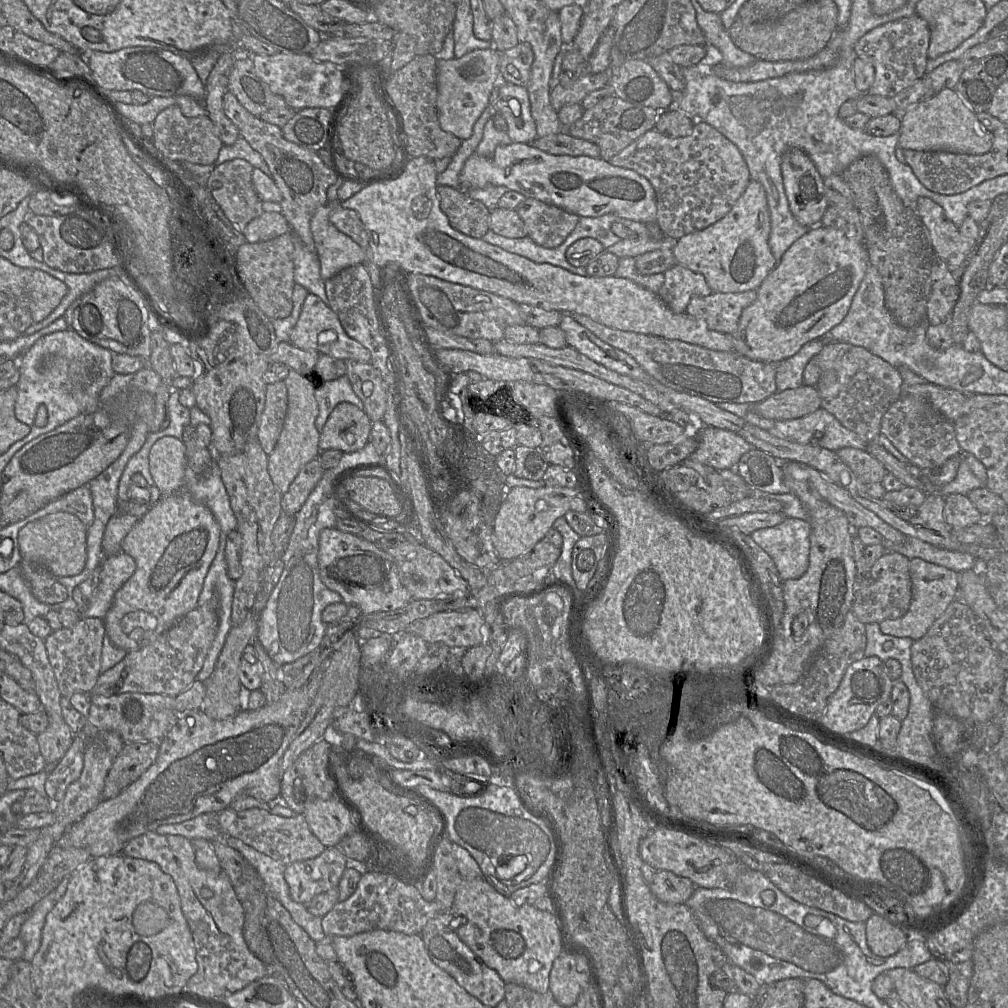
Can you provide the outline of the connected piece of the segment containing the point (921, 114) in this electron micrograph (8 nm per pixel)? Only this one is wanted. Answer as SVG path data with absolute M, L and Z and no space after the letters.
M944 89L900 114L898 146L902 150L982 155L990 151L993 136L985 130L955 89Z

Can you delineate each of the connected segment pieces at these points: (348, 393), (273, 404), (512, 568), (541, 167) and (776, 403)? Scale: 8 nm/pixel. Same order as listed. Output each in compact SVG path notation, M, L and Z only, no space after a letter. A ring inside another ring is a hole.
M347 375L335 380L322 381L320 387L316 388L314 395L319 409L315 422L319 434L329 414L338 403L348 402L363 409L363 403L353 391Z
M284 381L266 385L265 406L258 428L258 440L263 451L272 453L279 439L287 412L287 388Z
M541 540L521 556L511 561L502 561L503 571L509 580L518 580L521 577L532 575L536 569L553 567L560 554L561 547Z
M511 143L498 146L492 157L475 152L466 160L459 176L460 188L505 186L523 194L558 206L580 217L614 214L629 220L657 221L656 193L651 183L636 171L614 166L601 157L553 155L533 144Z
M802 386L776 392L752 408L761 417L771 420L791 420L809 415L821 408L821 398L815 386Z

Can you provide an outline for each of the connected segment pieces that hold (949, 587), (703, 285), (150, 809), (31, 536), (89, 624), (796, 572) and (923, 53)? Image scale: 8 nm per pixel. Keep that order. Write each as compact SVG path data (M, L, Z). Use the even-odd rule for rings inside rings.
M921 558L910 559L909 572L912 581L912 600L909 610L900 618L883 620L879 626L883 634L908 637L916 641L927 633L948 605L957 598L959 573Z
M675 264L664 272L665 280L657 295L676 314L686 311L694 296L708 296L713 293L701 273L683 265Z
M305 685L297 689L286 689L274 703L266 703L257 710L242 708L224 720L209 717L203 709L182 713L159 741L155 762L119 795L103 799L93 810L72 824L56 842L54 849L84 849L92 858L121 854L131 839L155 831L164 824L181 823L200 814L217 814L228 808L240 794L250 795L266 803L274 801L281 791L280 761L308 709Z
M55 512L27 523L18 533L22 560L45 567L55 577L76 576L85 567L87 527L75 515Z
M96 617L81 618L70 628L52 631L44 639L49 662L62 696L91 692L101 674L101 656L105 632L104 621Z
M785 518L773 527L750 534L774 561L783 581L800 578L808 569L811 525L809 521Z
M918 14L877 26L855 44L855 53L869 59L875 69L874 82L865 94L893 98L926 74L931 31Z

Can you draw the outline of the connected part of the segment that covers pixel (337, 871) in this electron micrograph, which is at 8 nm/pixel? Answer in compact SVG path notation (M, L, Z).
M336 846L326 848L315 858L288 864L284 877L291 898L306 905L316 895L337 888L346 862L347 857Z

